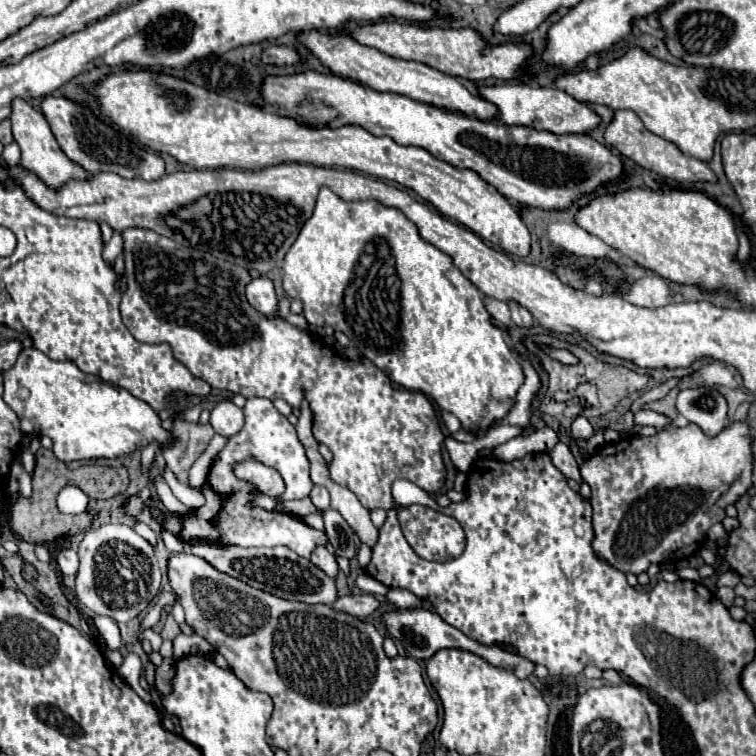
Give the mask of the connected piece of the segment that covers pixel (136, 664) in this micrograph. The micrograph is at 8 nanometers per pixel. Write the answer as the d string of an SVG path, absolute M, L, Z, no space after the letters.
M129 653L124 659L123 664L118 668L118 674L145 702L152 704L149 692L142 689L139 684L141 669L140 657L134 653Z

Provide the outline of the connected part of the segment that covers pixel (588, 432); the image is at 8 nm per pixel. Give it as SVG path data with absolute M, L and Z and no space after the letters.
M577 416L571 424L571 436L573 438L583 438L583 440L589 440L593 436L593 426L589 424L589 420L585 416Z

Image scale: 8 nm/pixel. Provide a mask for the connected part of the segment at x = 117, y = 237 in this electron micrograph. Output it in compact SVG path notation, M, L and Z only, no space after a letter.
M113 230L113 238L107 242L105 250L103 250L103 256L110 266L114 267L115 258L121 254L123 250L123 238L121 238L121 232L119 230Z

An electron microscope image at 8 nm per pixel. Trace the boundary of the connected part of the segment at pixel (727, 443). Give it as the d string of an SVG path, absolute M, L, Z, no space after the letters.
M733 422L717 436L707 436L697 424L685 428L667 426L655 436L633 436L615 444L605 444L583 466L581 476L591 486L595 552L621 572L641 574L649 564L677 562L691 558L701 548L711 524L725 518L723 496L731 490L733 482L753 468L751 454L753 434L747 422Z

